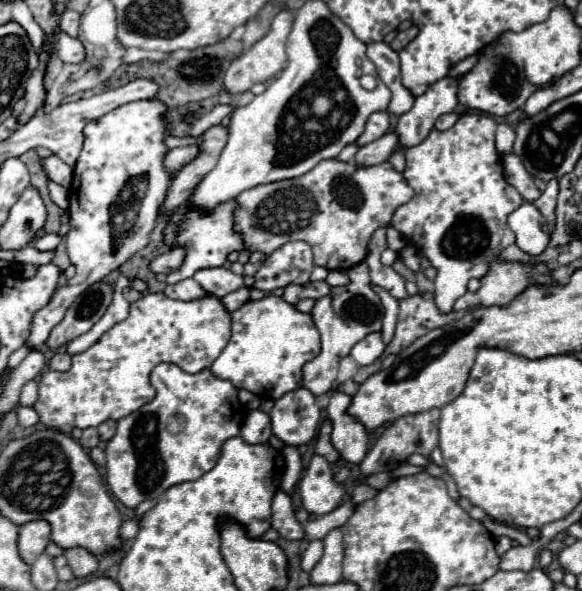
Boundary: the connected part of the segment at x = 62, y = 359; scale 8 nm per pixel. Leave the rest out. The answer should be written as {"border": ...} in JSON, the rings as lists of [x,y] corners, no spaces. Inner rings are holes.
{"border":[[[67,352],[53,354],[53,358],[49,362],[49,368],[55,370],[55,372],[67,372],[71,368],[71,356]]]}

